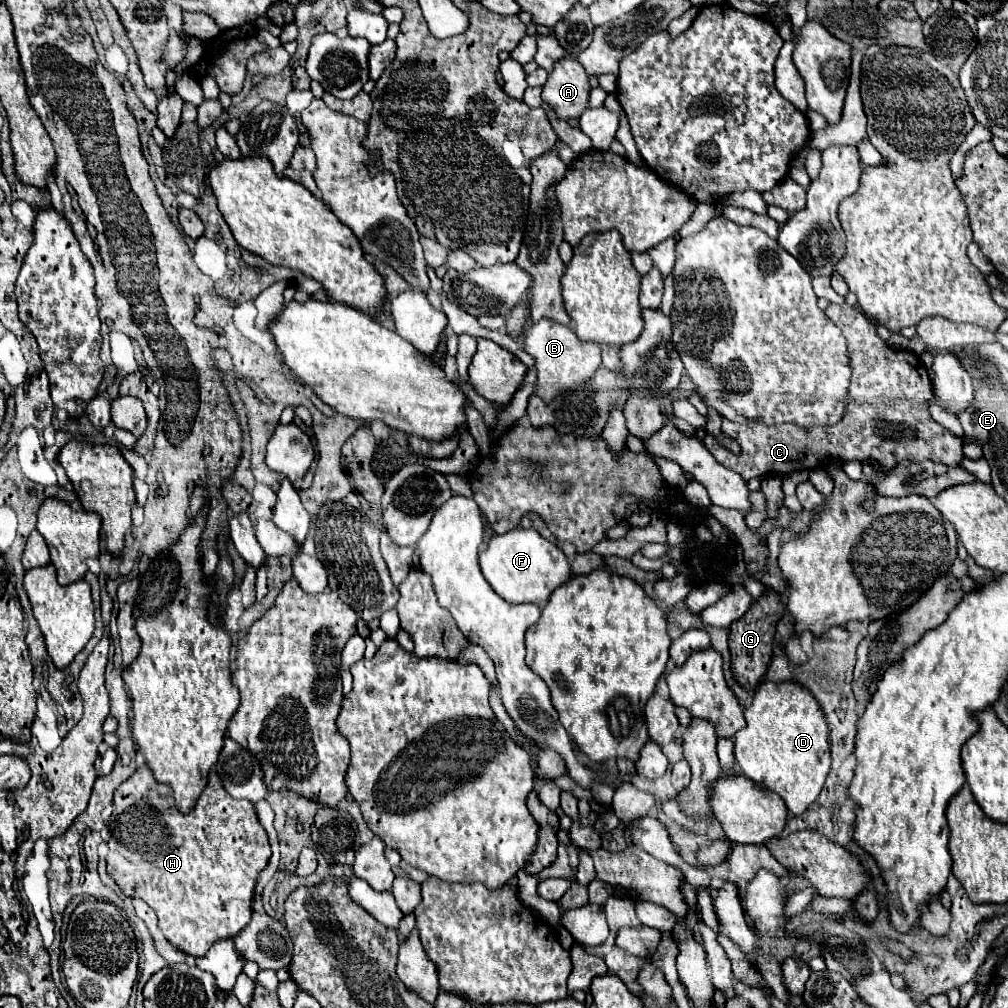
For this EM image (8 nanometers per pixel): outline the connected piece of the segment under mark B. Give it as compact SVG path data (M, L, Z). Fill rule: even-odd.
M541 319L537 325L525 331L525 351L535 359L535 393L545 403L551 403L557 395L567 389L585 387L601 367L601 347L597 343L579 341L571 327L559 325L551 319Z

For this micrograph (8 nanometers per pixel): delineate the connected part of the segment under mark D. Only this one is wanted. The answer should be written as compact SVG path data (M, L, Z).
M763 681L759 689L755 691L753 703L745 709L745 721L747 727L735 733L735 761L737 769L749 777L751 781L767 787L769 791L775 791L785 801L787 809L793 815L801 815L809 809L809 805L819 797L823 791L825 779L829 775L829 729L823 717L823 711L813 695L809 695L805 689L801 689L793 681L773 683Z

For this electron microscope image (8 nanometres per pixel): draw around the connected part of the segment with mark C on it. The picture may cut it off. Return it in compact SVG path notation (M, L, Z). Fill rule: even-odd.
M831 303L825 315L843 331L851 357L851 387L843 419L835 425L815 429L799 429L791 423L767 427L759 421L731 423L723 419L721 431L741 445L741 455L735 457L711 435L705 435L703 443L715 455L715 459L723 467L731 467L733 471L737 471L745 481L749 481L751 477L761 477L765 473L785 475L799 467L803 469L803 465L809 469L825 457L837 457L841 461L873 459L881 463L883 471L889 471L903 461L915 463L925 459L951 467L959 465L959 461L963 459L963 441L959 445L957 435L931 419L927 409L929 397L933 397L931 383L918 357L908 350L897 353L895 349L891 349L875 333L875 323L869 321L857 307Z

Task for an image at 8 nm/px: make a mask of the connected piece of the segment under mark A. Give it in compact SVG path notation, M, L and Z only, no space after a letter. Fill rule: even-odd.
M565 57L555 63L543 87L543 101L557 113L557 119L575 121L589 107L589 81L585 69L575 57Z

